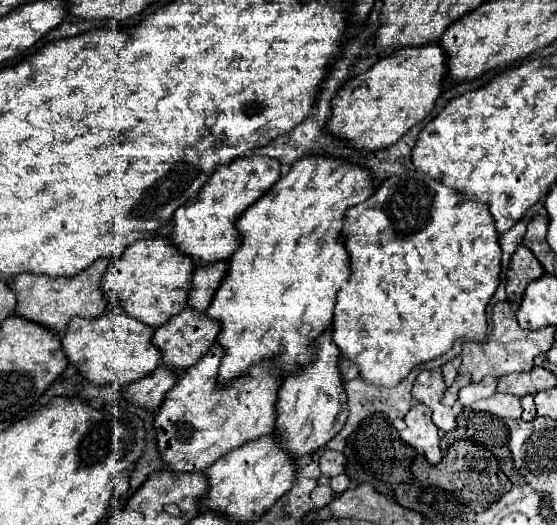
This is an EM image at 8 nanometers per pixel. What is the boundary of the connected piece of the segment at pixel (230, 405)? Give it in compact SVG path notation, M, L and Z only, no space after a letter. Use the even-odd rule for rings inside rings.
M215 344L209 354L175 382L155 414L157 448L169 472L203 472L233 448L273 432L275 400L281 386L277 382L279 376L273 372L273 362L265 360L261 366L253 366L243 378L221 388L217 384L221 358L223 350Z

